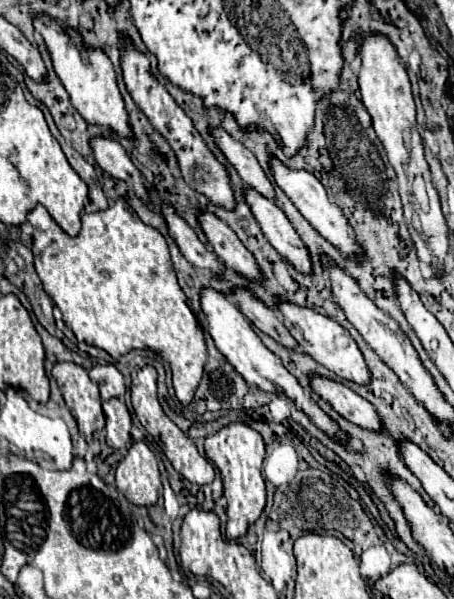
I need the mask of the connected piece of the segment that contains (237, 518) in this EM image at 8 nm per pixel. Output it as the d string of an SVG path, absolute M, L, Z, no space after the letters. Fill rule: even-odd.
M231 423L219 429L213 437L205 439L205 455L219 469L227 499L227 539L239 539L247 533L249 525L259 519L265 507L265 481L261 463L265 459L265 443L261 435L245 423Z

